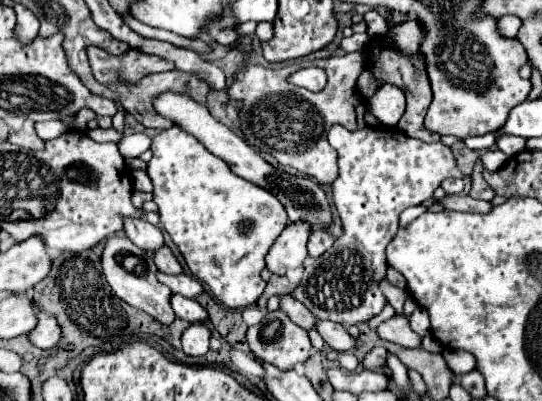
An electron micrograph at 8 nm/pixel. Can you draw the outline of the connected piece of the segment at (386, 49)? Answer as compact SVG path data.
M373 36L369 40L369 44L365 46L365 56L367 56L367 68L371 70L373 78L381 78L381 72L387 72L387 82L399 86L405 92L407 110L405 110L401 122L397 124L399 130L403 130L407 136L413 136L413 138L419 138L425 142L439 142L441 140L439 134L433 134L423 126L425 112L431 104L431 86L429 86L429 76L425 72L425 58L419 52L411 54L411 56L401 54L387 36Z

